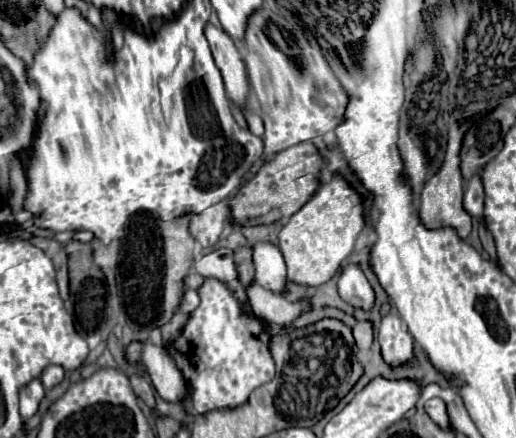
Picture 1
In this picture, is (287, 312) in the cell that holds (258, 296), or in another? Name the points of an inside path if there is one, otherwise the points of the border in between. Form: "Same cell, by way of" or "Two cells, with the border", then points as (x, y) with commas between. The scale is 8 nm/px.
Same cell, by way of (273, 302)

